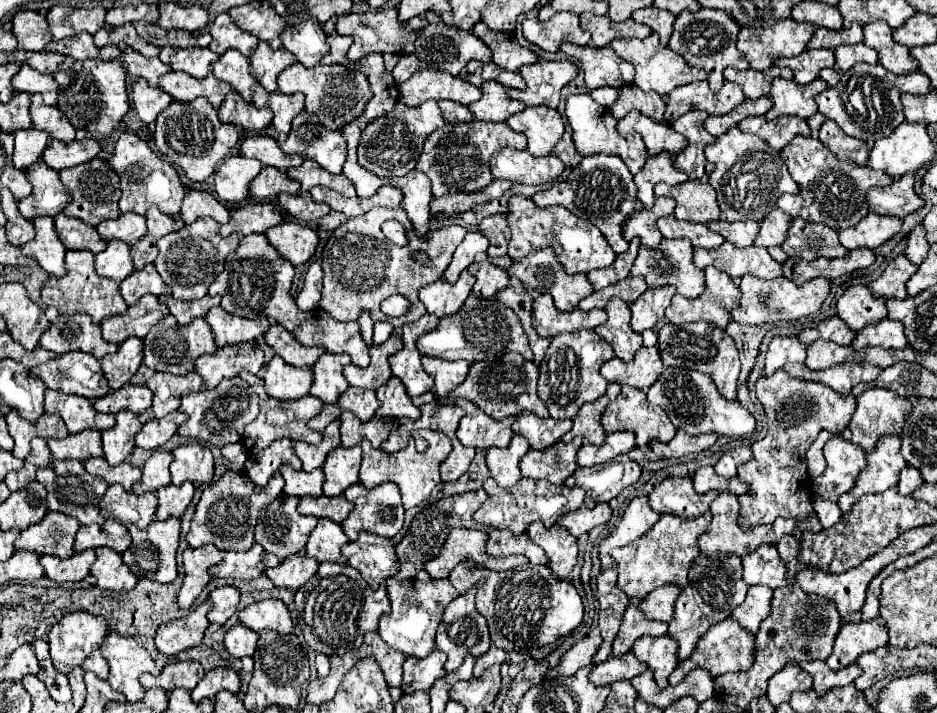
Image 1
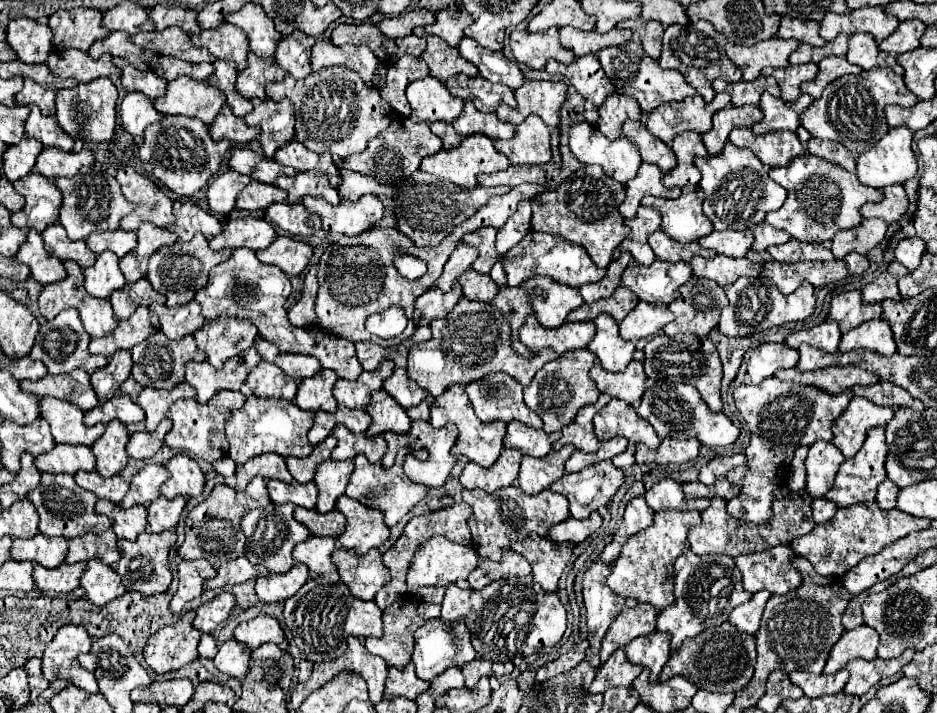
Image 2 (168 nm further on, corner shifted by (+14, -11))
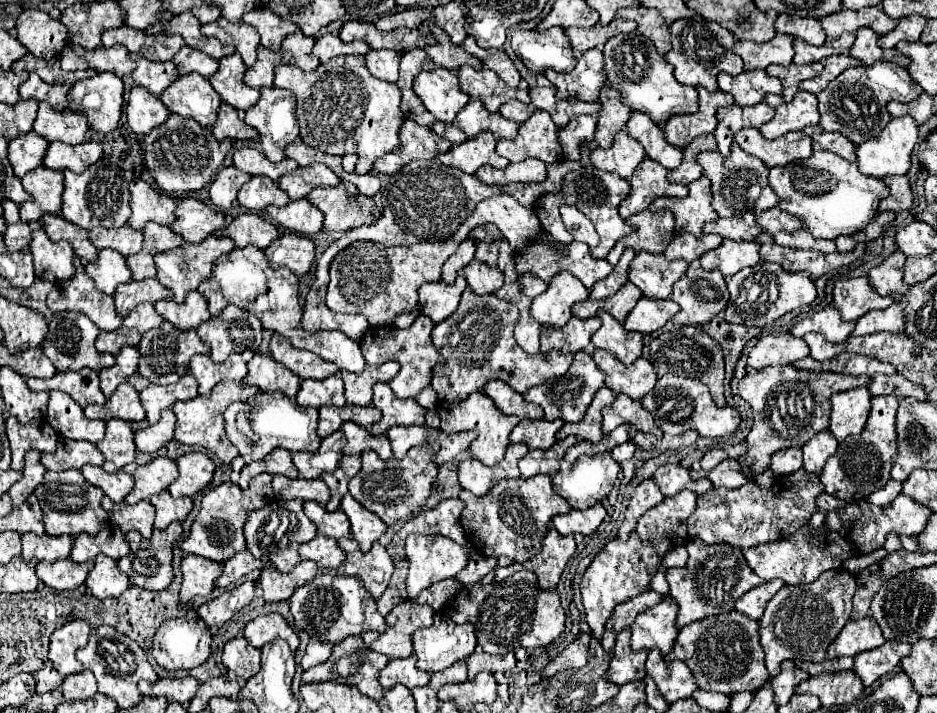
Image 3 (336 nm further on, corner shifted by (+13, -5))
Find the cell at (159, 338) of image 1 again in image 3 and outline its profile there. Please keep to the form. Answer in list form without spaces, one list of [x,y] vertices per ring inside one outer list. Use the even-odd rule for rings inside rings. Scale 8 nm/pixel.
[[[164,322],[160,328],[148,330],[142,336],[138,350],[140,350],[138,372],[144,378],[148,378],[152,384],[172,384],[172,382],[176,382],[180,376],[184,376],[188,372],[188,364],[190,364],[192,356],[210,354],[210,346],[198,338],[196,330],[182,332],[182,330],[176,330],[170,322]]]

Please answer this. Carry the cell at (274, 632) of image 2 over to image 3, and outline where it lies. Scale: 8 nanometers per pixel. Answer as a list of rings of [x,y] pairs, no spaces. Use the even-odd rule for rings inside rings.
[[[266,614],[258,616],[252,622],[246,624],[244,636],[254,648],[262,648],[268,642],[274,642],[276,638],[282,638],[290,644],[290,650],[296,652],[300,646],[298,634],[290,628],[290,624],[280,614]]]

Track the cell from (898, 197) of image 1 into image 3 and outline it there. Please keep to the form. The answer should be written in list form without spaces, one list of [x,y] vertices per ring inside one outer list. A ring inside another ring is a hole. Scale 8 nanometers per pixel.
[[[884,176],[882,180],[890,188],[890,194],[888,194],[888,198],[884,198],[880,202],[880,210],[882,212],[910,210],[912,208],[912,190],[908,184],[908,176]]]

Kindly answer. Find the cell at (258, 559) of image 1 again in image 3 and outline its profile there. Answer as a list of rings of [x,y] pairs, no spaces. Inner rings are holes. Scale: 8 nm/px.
[[[248,550],[234,554],[226,564],[224,564],[224,572],[222,576],[216,580],[216,586],[232,586],[238,580],[242,580],[248,572],[256,570],[256,568],[264,568],[264,562],[254,558]]]

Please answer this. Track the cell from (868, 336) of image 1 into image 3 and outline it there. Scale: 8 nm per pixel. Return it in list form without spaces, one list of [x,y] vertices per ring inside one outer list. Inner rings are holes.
[[[894,302],[886,310],[870,310],[864,314],[850,336],[866,336],[874,332],[904,332],[904,308],[906,302]]]

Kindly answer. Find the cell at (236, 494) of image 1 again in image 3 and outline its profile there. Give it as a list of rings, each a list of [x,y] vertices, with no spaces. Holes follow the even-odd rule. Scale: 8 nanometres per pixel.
[[[270,474],[256,476],[248,490],[242,490],[240,486],[236,486],[232,482],[224,482],[216,488],[212,488],[210,492],[204,494],[202,508],[190,528],[190,536],[184,542],[180,542],[180,550],[184,554],[196,554],[196,556],[202,556],[202,558],[208,558],[214,562],[230,560],[234,554],[246,550],[244,522],[246,522],[248,514],[256,508],[268,506],[272,500],[274,500],[274,492],[272,492],[272,476]]]

